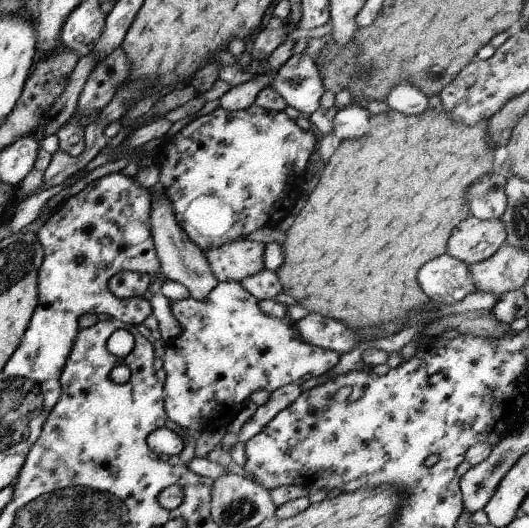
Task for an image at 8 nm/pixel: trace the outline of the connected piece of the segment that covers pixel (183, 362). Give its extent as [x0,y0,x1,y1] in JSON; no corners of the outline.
[161,282,340,431]

